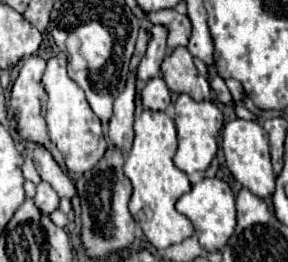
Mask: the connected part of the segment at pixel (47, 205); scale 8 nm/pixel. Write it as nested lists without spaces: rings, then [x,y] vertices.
[[[41,181],[41,183],[37,185],[37,195],[33,197],[33,201],[35,201],[35,207],[37,207],[41,213],[45,213],[45,215],[53,213],[53,211],[59,207],[59,195],[57,195],[55,189],[53,189],[51,185],[47,185],[45,181]]]

